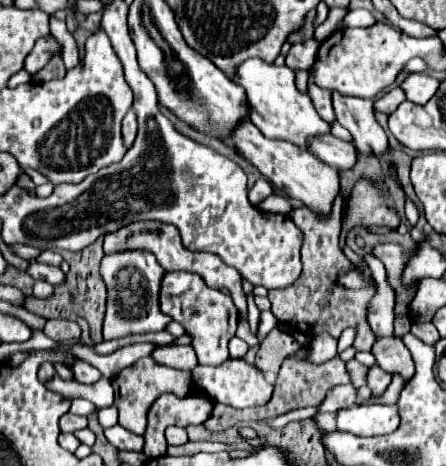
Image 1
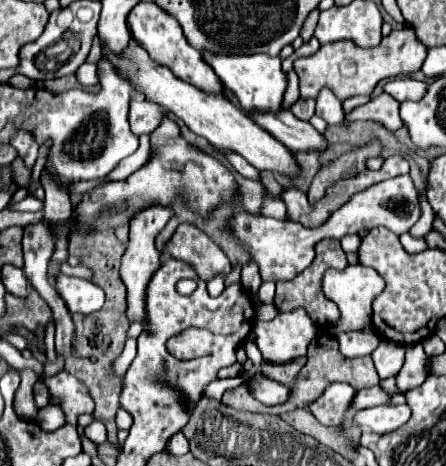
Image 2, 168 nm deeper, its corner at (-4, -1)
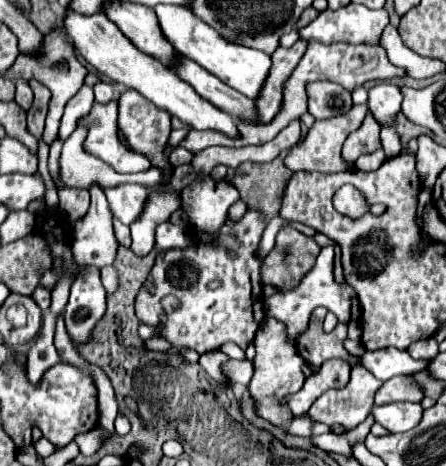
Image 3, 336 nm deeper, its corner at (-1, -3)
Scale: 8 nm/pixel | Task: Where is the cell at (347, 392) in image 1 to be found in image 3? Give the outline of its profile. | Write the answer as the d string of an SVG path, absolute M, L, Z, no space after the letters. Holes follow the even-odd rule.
M395 376L381 386L375 396L375 404L391 404L391 402L421 402L423 388L415 382L413 376Z

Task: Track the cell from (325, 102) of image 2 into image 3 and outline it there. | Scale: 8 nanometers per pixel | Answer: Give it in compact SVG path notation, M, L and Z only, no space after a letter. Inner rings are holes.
M309 82L309 114L317 120L347 114L353 108L351 92L335 82Z

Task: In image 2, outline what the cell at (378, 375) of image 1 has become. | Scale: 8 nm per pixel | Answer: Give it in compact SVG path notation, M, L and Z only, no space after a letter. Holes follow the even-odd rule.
M408 344L406 346L406 360L404 366L400 368L400 372L396 374L396 388L400 392L408 392L416 386L420 386L420 382L424 382L428 370L426 370L426 354L422 350L422 344Z

